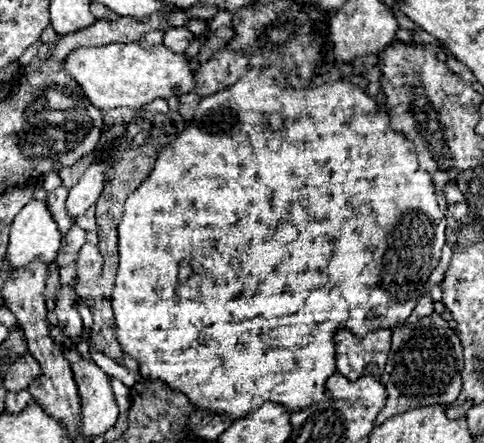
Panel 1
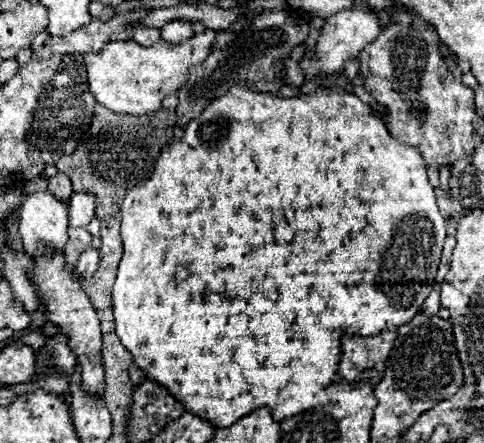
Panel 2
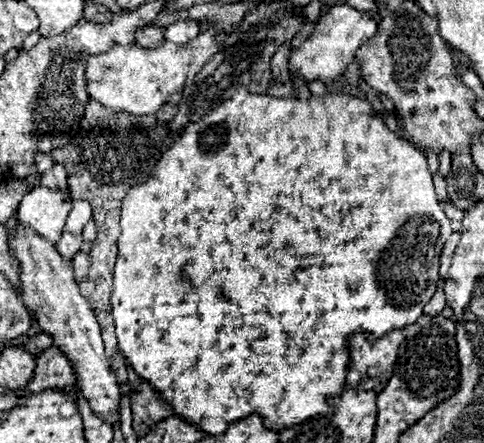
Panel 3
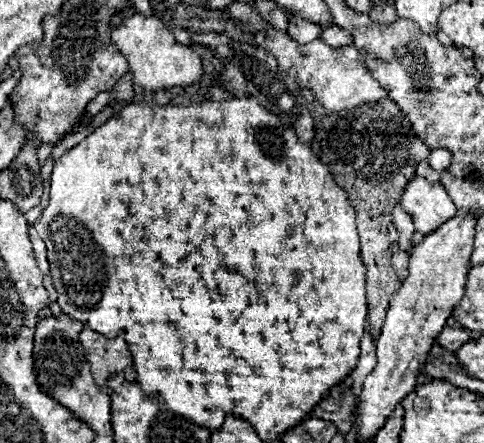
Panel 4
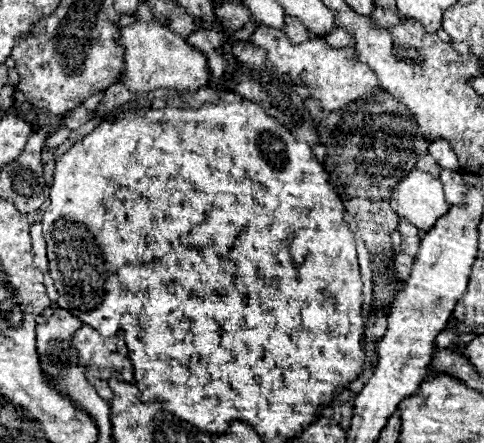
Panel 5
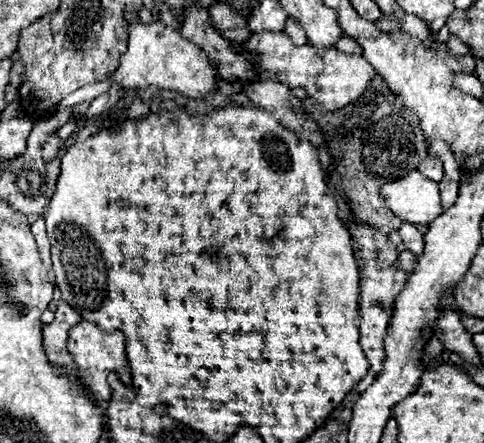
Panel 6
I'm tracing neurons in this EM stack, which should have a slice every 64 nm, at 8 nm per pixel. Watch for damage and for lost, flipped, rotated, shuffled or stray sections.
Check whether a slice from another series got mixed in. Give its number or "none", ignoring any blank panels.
none

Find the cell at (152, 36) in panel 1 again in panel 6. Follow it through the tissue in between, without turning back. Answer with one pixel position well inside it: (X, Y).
(349, 46)

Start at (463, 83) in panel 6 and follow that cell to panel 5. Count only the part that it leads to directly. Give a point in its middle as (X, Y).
(483, 86)

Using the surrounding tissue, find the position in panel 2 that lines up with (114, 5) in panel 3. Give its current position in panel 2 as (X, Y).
(116, 4)

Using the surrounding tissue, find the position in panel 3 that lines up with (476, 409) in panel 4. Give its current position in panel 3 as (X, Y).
(16, 415)

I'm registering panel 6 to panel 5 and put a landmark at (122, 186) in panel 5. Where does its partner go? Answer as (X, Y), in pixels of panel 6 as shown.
(121, 188)

